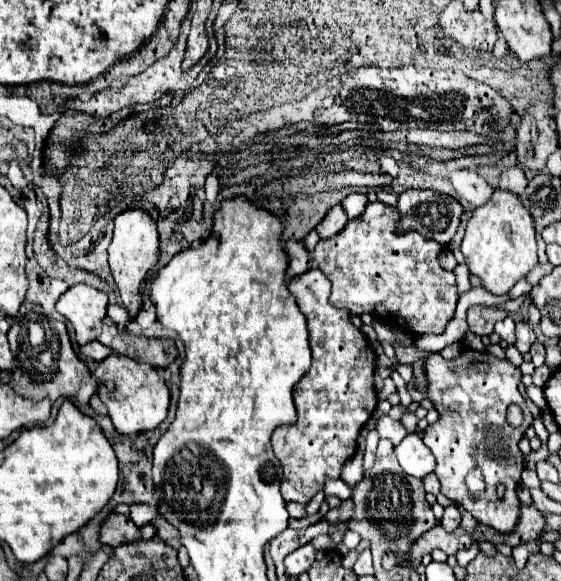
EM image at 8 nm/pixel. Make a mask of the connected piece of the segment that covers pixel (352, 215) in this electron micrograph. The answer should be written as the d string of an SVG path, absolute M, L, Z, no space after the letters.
M348 194L348 196L342 200L342 208L344 208L348 220L356 220L356 218L364 212L366 204L368 204L366 194Z

